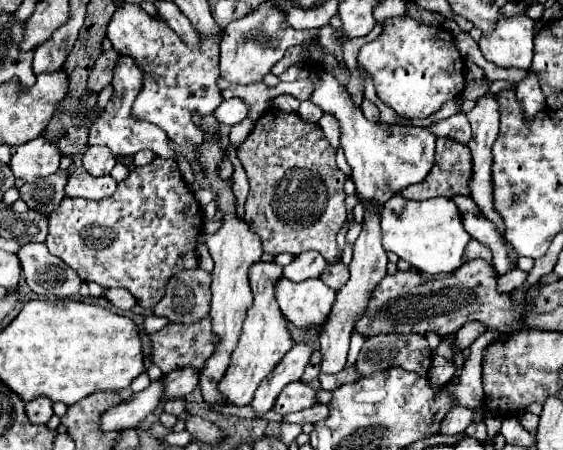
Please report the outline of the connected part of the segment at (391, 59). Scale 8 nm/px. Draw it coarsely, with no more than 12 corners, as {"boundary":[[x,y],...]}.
{"boundary":[[388,19],[360,49],[378,97],[426,119],[464,89],[454,37]]}

